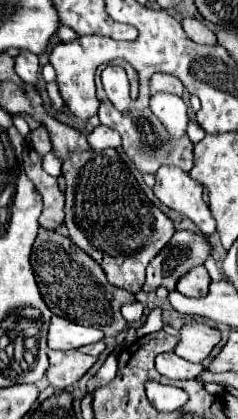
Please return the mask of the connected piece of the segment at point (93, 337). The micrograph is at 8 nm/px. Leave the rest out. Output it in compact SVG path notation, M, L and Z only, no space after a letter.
M61 316L51 318L49 326L49 348L51 350L75 350L85 344L93 344L103 340L103 332L93 326L81 326L75 322L69 322Z

